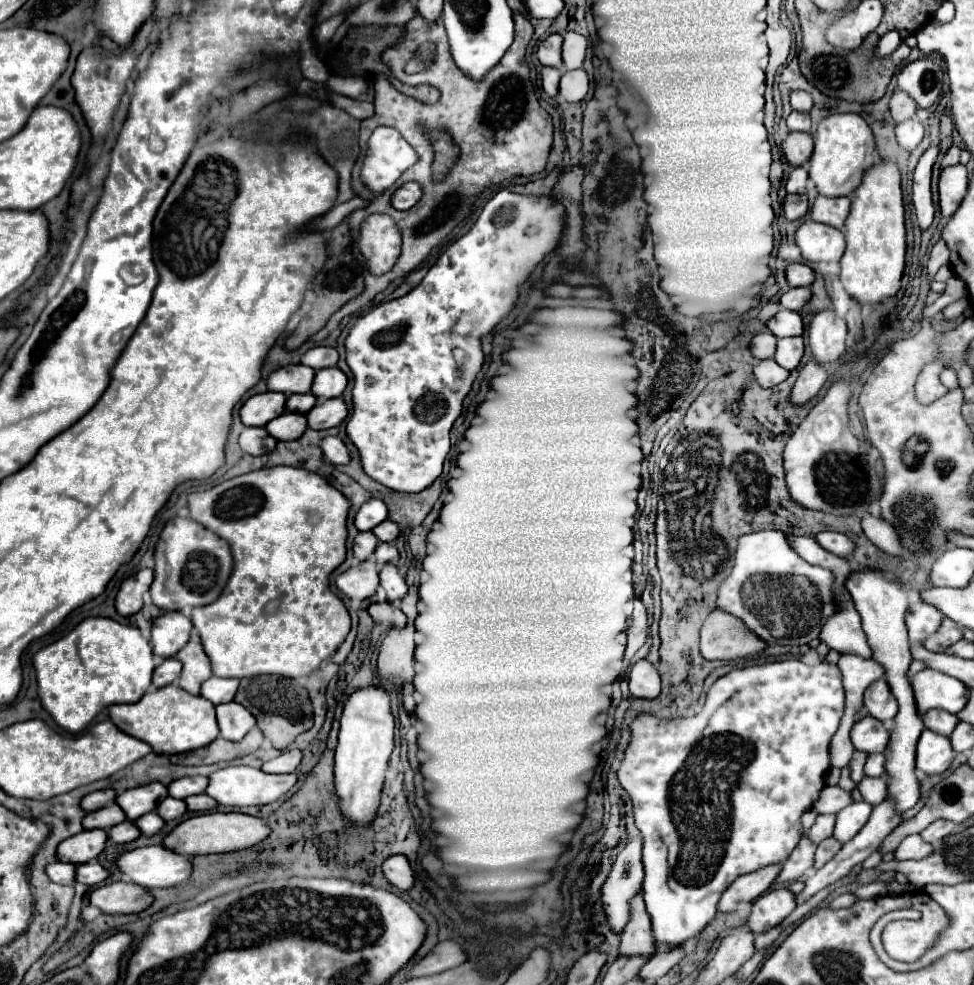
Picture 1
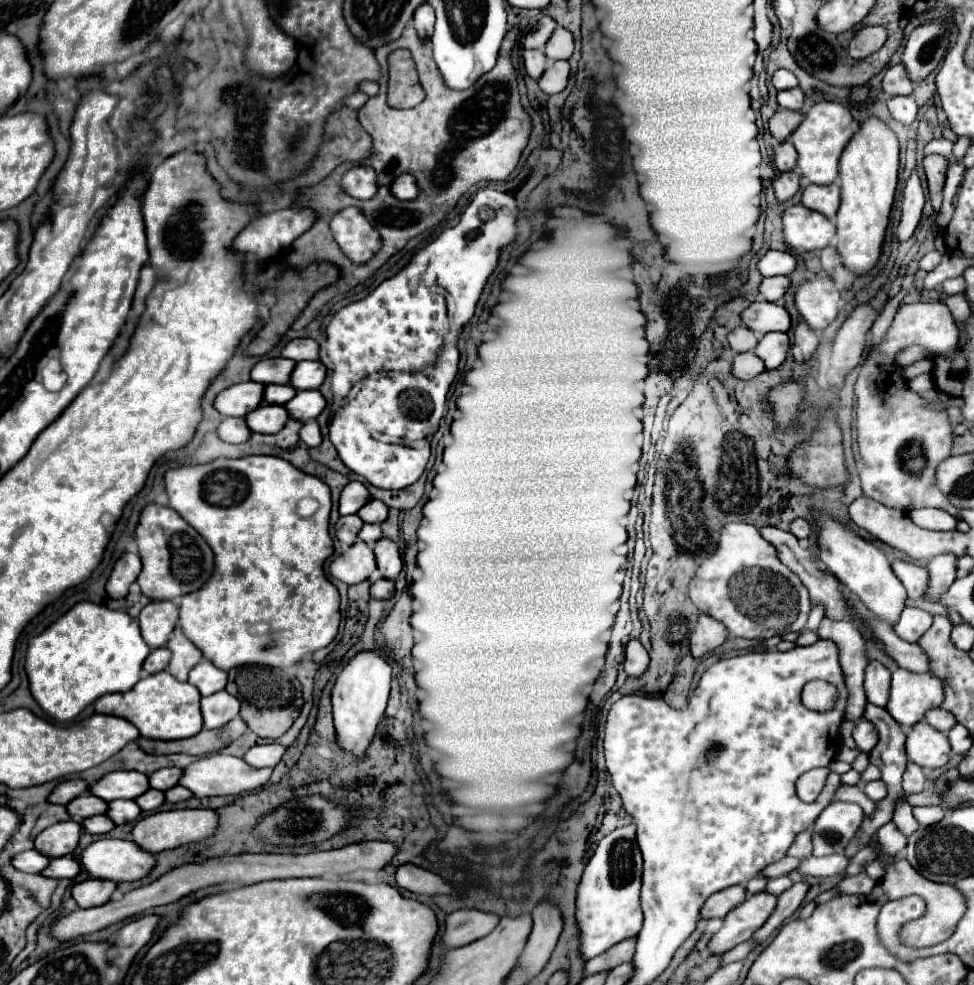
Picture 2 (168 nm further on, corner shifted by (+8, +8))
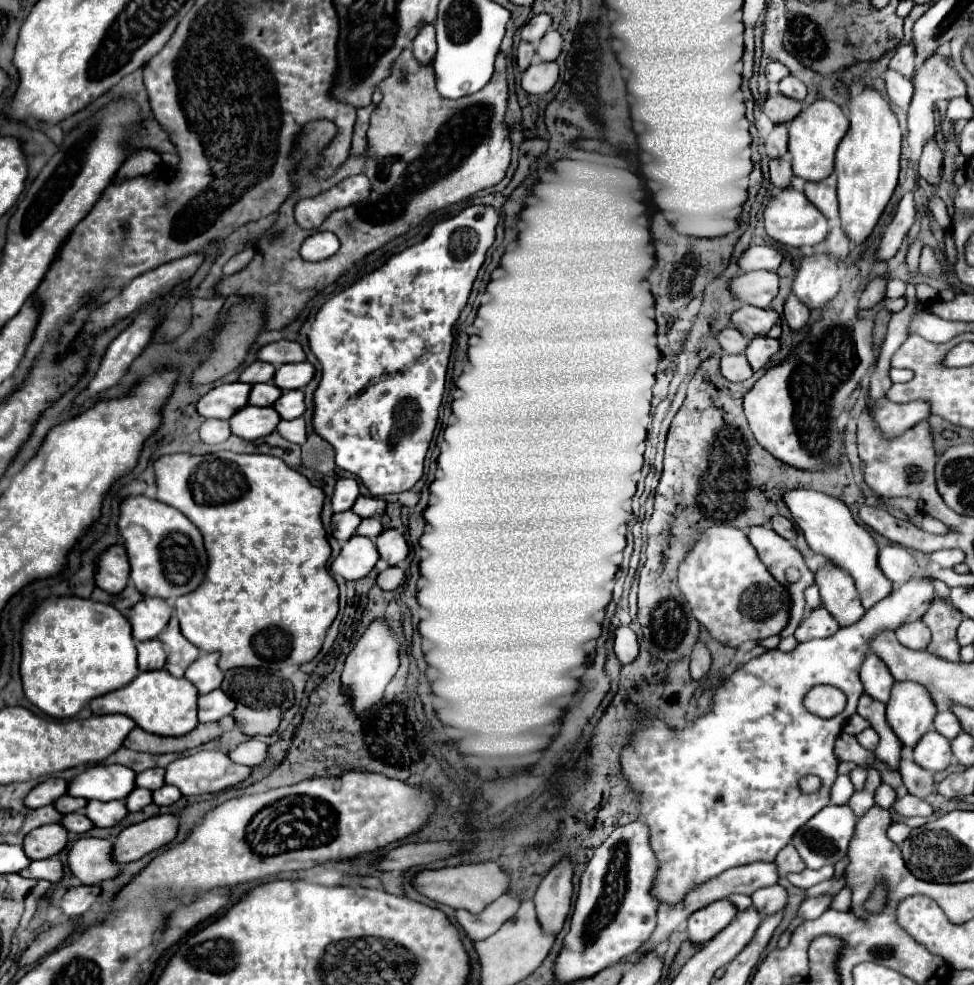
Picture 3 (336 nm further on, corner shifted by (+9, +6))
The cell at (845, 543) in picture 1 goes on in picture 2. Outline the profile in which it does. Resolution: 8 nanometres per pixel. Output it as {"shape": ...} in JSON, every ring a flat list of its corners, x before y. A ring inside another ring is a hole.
{"shape":[[794,519,792,525,790,525,790,531,798,537,798,539,808,539,812,535,812,527,808,521,804,519]]}

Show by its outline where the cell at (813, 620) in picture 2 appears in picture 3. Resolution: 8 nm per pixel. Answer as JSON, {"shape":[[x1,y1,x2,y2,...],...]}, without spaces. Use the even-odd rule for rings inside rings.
{"shape":[[816,584,808,587,804,592,804,596,806,599,807,607,810,610,813,610,820,606,821,598,819,593,819,587]]}

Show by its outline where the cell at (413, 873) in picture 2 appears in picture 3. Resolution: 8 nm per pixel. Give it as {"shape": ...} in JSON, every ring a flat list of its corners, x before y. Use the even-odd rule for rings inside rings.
{"shape":[[493,861,477,863,477,865,459,865,445,867,439,871,421,871,413,879,413,887,429,897,431,901,449,905,453,909,467,909,471,913,481,913,489,903,499,899,509,889,509,875]]}

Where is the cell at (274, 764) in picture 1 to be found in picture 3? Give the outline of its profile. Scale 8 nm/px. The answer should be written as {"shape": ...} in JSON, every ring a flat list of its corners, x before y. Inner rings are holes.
{"shape":[[249,739,245,743,239,743,233,751,227,753,231,757,231,761,237,761,241,765,247,765,247,767,253,767,253,765,259,765,263,763,265,755,267,755,267,745,263,741,257,741,257,739]]}

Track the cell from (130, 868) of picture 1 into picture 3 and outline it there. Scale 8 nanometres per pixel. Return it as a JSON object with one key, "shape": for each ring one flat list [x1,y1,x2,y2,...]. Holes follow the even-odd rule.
{"shape":[[81,837,73,843,67,855,71,873,85,885,113,879,119,873,119,865,111,859,111,843,107,839]]}

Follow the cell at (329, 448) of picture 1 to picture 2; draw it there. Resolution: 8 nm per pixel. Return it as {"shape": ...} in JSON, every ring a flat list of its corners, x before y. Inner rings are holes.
{"shape":[[306,421,300,429,300,439,308,445,308,447,318,447,322,443,322,433,316,421]]}

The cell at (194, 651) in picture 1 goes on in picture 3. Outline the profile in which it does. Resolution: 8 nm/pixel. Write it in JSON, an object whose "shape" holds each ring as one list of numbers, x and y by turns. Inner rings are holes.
{"shape":[[175,615,169,619,169,625,159,633,159,641,165,645,165,653,167,653,165,669,175,677,183,677,191,661,199,657,199,649,181,635]]}

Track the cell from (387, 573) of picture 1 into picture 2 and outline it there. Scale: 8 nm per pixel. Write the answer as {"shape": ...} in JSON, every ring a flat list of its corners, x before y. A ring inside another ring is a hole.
{"shape":[[382,537,378,543,374,543,374,555,376,555,380,575,394,581,398,577,398,573,402,571,402,557,400,557,398,545,394,541]]}

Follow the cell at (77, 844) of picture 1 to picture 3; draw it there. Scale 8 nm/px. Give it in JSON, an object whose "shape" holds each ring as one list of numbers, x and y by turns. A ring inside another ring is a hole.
{"shape":[[59,823,45,825,27,833,23,841,23,849,29,859,47,859,57,855,67,843,67,831]]}

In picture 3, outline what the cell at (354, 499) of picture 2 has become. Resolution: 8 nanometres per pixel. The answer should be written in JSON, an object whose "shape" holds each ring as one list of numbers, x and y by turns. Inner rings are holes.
{"shape":[[339,479,335,483,335,491,331,497,331,507,333,513,341,513,351,509,351,505,355,503,355,499,359,497,359,485,355,479]]}

